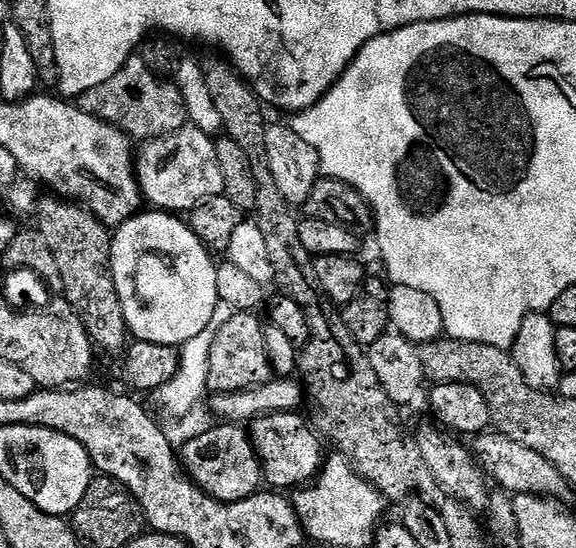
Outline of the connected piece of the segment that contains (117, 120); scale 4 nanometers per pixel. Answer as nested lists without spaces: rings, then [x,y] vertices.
[[[132,57],[101,85],[93,85],[85,94],[78,96],[77,105],[89,117],[97,117],[122,131],[132,141],[150,141],[177,133],[188,126],[185,100],[174,82],[153,74],[143,60]]]

